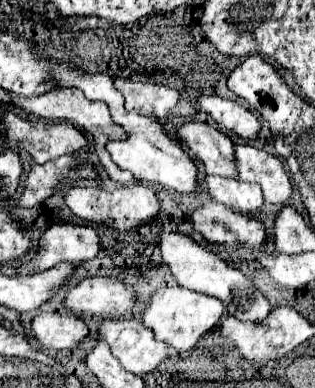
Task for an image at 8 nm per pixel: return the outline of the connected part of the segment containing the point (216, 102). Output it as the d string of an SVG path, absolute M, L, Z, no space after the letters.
M200 95L198 105L206 111L218 125L226 131L236 133L244 141L256 141L260 133L260 121L252 111L242 107L236 101L222 99L218 95Z

